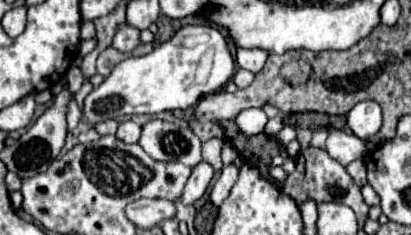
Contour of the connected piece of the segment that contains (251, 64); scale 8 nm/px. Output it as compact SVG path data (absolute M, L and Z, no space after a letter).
M239 49L237 51L237 67L247 69L251 73L259 73L267 61L269 53L261 49Z

